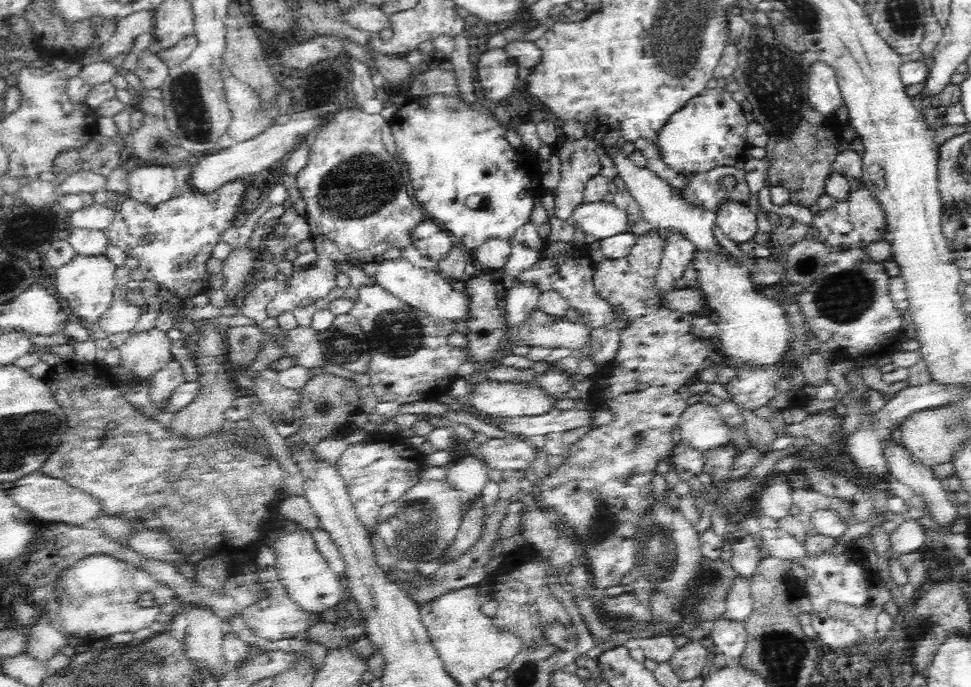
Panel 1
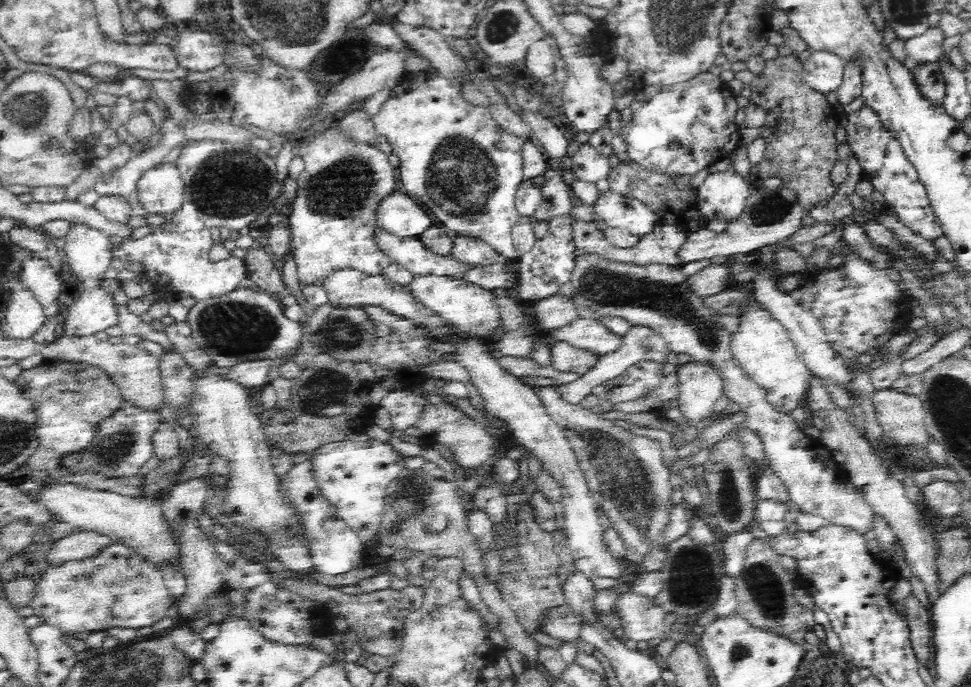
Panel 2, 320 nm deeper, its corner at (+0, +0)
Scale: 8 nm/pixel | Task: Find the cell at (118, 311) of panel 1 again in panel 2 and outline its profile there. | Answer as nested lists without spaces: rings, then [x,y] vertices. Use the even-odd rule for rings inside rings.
[[[97,287],[82,291],[70,310],[62,329],[70,336],[90,337],[119,326],[121,314],[112,293]]]

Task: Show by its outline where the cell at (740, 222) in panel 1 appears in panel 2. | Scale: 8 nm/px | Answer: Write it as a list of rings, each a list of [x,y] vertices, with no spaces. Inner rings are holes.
[[[734,170],[709,173],[695,192],[697,210],[702,218],[732,223],[746,210],[750,184]]]

